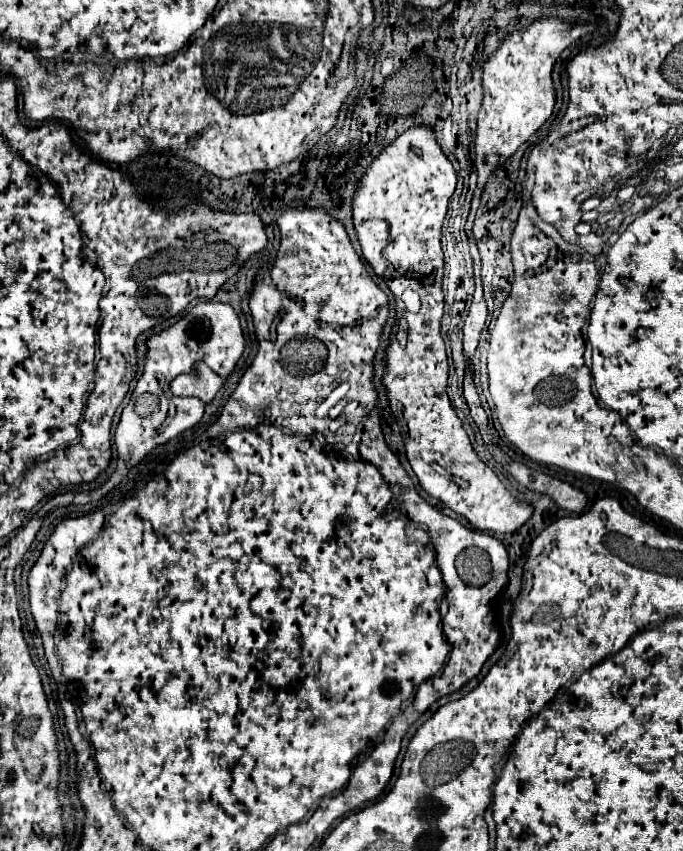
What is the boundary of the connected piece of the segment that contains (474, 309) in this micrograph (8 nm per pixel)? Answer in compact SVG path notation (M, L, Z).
M473 259L473 267L475 267L475 295L471 301L471 309L469 315L465 319L463 325L463 351L467 357L471 357L477 349L481 331L487 323L487 303L483 299L483 287L481 287L481 259Z

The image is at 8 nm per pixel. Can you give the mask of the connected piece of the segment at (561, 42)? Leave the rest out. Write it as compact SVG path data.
M545 19L545 21L535 21L527 29L519 33L511 33L503 45L489 57L489 61L483 65L483 105L479 111L477 119L477 139L475 139L475 151L479 157L485 157L487 153L497 153L503 161L509 159L553 113L555 105L555 89L551 81L551 69L561 55L565 47L569 47L575 39L581 35L593 31L595 25L567 25L559 19Z

